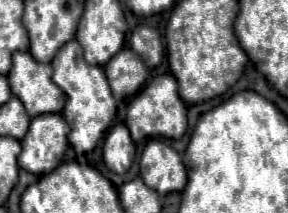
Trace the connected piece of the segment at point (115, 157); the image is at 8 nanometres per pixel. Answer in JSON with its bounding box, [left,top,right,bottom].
[102,124,136,174]

